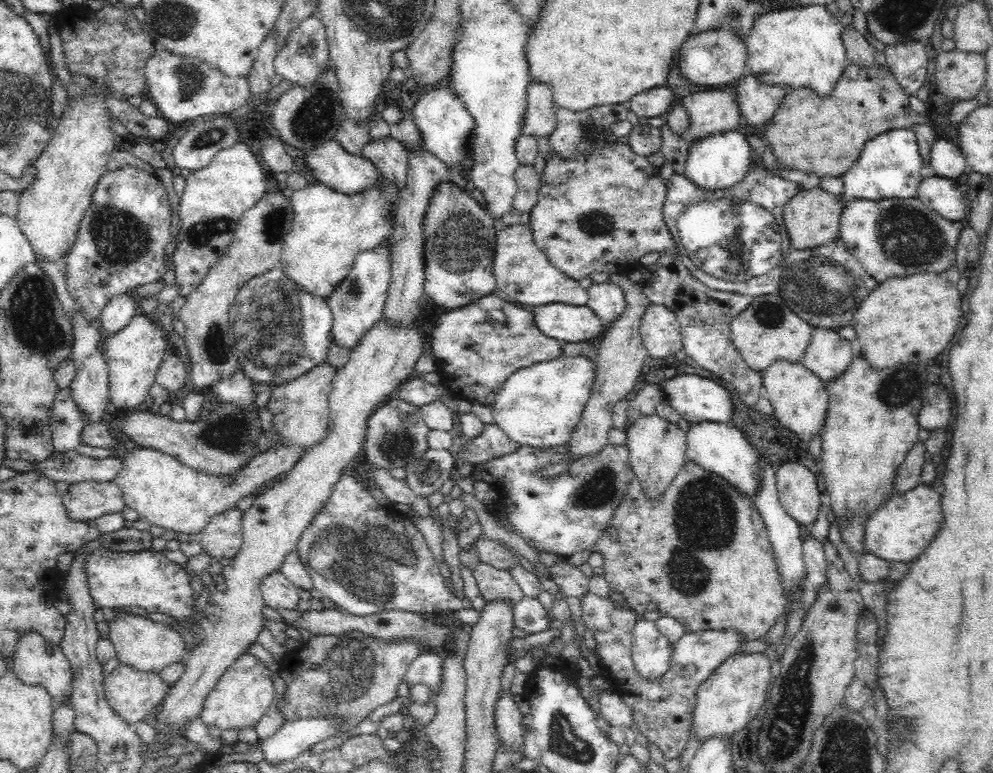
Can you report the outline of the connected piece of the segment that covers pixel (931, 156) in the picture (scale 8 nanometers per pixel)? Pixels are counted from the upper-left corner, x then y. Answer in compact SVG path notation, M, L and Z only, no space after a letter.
M936 139L928 152L928 172L939 177L956 178L965 174L966 159L958 145Z

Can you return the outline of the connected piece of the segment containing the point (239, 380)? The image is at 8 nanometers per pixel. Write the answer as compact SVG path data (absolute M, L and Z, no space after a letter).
M238 370L232 377L226 377L224 381L218 381L210 387L216 394L218 403L236 404L237 408L256 410L252 405L252 400L256 398L256 394L252 393L252 386L254 382L250 381L242 370Z

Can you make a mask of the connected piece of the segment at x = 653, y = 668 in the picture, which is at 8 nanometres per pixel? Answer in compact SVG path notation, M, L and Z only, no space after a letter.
M639 618L632 631L632 656L644 679L658 679L669 665L673 645L660 632L656 621Z

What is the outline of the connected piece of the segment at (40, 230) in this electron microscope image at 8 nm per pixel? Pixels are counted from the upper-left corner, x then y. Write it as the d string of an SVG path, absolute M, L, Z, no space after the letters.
M88 96L84 100L74 100L72 108L66 110L66 114L54 125L55 132L44 152L34 161L34 180L19 193L15 221L28 239L38 265L40 265L40 260L55 262L67 256L76 242L80 222L84 220L84 212L88 212L88 208L92 206L92 194L94 194L100 178L109 171L106 167L108 155L117 148L114 148L114 144L112 144L114 134L108 130L106 118L108 118L108 110L104 110L102 100L98 100L96 96Z

